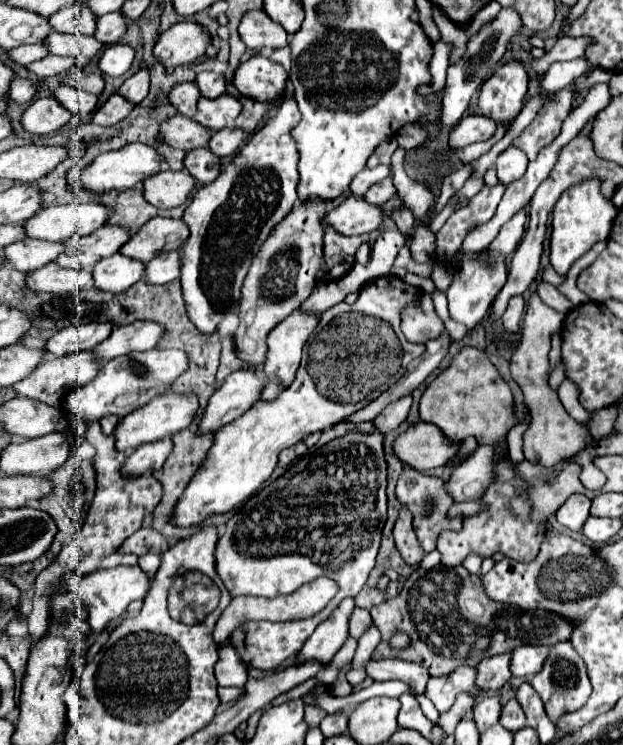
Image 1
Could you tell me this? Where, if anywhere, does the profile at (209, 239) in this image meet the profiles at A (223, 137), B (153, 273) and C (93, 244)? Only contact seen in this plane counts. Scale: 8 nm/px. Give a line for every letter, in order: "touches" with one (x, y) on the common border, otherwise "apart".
A: touches (241, 144)
B: touches (180, 261)
C: apart

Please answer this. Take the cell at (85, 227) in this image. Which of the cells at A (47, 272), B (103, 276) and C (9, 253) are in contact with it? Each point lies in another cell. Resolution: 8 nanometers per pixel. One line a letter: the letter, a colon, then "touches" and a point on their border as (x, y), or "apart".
A: apart
B: apart
C: touches (44, 240)

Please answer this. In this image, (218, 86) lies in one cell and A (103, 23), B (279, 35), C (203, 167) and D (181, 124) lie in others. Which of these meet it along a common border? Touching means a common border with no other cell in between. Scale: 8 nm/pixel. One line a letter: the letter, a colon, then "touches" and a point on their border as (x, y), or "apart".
A: apart
B: apart
C: apart
D: apart

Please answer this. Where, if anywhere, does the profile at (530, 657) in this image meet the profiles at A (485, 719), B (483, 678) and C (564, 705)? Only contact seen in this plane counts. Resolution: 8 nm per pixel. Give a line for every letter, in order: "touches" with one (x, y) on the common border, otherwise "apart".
A: apart
B: touches (509, 665)
C: touches (542, 665)

